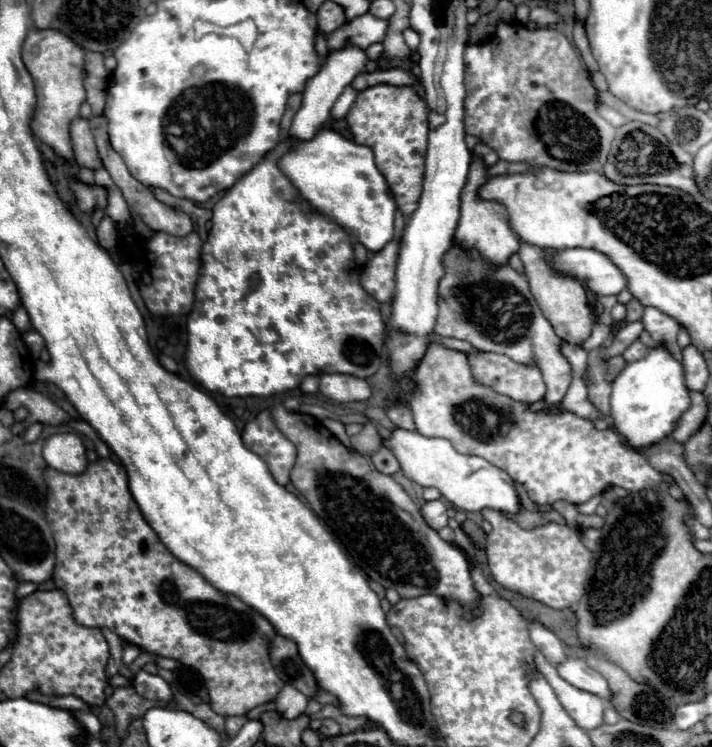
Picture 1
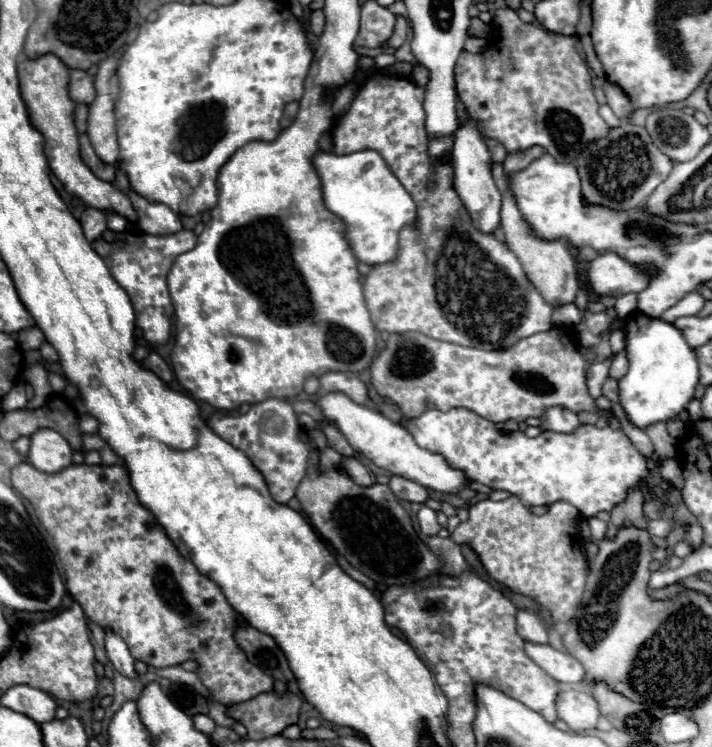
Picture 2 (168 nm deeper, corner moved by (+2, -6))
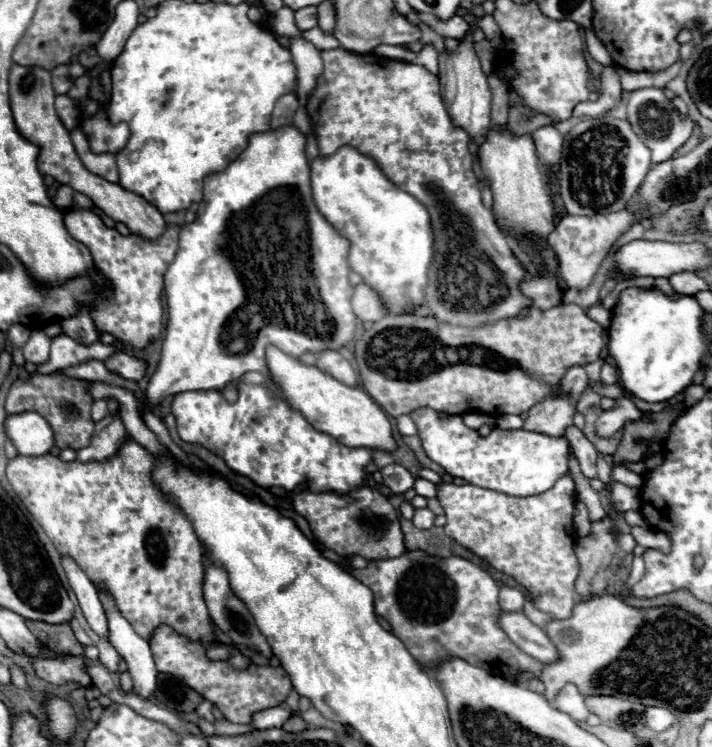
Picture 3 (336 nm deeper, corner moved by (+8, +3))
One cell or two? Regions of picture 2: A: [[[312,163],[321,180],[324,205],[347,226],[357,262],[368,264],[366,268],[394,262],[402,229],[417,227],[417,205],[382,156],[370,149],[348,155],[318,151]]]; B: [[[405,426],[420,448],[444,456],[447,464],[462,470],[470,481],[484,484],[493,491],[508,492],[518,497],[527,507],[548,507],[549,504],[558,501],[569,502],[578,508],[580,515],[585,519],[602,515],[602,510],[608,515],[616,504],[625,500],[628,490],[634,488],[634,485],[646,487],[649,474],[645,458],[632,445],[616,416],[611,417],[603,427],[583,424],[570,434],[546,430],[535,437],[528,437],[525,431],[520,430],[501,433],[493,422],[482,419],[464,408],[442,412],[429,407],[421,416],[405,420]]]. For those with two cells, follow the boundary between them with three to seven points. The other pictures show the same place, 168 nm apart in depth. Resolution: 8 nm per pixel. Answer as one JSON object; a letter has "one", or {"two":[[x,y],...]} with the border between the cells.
{"A":"one","B":"one"}

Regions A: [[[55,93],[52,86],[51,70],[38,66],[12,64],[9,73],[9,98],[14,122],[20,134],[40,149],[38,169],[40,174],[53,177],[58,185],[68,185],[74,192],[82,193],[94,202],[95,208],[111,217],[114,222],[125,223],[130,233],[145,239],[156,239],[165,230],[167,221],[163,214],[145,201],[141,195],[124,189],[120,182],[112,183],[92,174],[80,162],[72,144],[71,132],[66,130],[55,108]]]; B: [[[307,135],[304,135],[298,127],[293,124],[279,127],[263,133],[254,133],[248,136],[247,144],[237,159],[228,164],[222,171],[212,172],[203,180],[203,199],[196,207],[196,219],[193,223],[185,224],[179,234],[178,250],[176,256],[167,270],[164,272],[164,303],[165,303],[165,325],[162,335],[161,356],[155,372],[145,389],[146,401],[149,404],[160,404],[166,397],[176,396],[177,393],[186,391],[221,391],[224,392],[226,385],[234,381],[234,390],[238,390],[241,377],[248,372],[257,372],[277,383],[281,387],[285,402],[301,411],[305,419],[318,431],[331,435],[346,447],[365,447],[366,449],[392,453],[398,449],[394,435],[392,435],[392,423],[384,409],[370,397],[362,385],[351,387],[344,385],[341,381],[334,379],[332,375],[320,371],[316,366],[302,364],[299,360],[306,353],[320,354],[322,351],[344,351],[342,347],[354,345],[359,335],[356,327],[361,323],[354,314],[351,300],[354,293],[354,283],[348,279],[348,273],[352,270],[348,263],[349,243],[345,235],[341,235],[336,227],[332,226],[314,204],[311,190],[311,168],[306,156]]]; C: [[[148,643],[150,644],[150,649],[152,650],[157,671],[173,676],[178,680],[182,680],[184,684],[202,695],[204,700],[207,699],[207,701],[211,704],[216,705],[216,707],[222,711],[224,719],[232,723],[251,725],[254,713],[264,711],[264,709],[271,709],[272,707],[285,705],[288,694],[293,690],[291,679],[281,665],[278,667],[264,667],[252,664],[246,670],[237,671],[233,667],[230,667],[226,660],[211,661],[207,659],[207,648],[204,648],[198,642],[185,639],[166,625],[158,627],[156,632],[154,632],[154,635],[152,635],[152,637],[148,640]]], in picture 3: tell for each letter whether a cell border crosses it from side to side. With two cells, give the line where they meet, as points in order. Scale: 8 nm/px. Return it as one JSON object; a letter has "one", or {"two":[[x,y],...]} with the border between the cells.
{"A":"one","B":{"two":[[298,358],[287,354],[274,345],[270,345],[265,350],[265,361],[269,375]]},"C":"one"}

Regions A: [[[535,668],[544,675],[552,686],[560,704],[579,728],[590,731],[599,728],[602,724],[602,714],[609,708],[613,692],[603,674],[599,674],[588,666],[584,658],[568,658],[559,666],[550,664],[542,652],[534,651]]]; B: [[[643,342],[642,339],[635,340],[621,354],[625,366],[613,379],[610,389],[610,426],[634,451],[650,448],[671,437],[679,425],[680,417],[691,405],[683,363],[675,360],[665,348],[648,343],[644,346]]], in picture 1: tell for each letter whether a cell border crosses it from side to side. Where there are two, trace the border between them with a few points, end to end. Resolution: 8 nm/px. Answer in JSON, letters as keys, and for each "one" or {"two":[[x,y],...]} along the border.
{"A":{"two":[[557,667],[557,673],[565,681],[568,681],[575,687],[595,693],[608,705]]},"B":{"two":[[650,345],[643,357],[625,363]]}}

